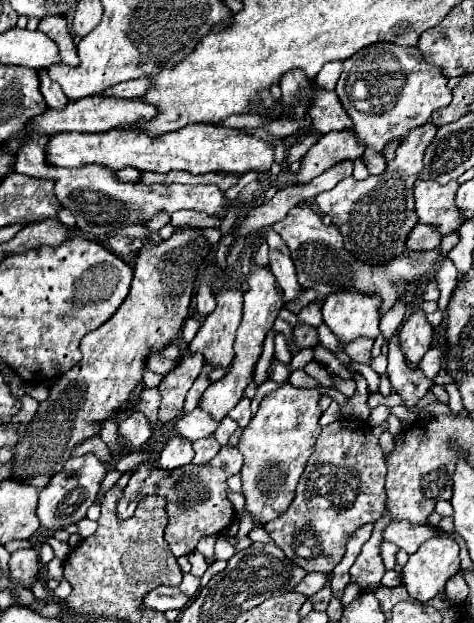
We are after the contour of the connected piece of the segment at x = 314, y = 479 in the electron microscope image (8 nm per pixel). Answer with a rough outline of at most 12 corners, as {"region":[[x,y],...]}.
{"region":[[360,420],[324,426],[292,504],[264,526],[332,572],[386,508],[384,452]]}

